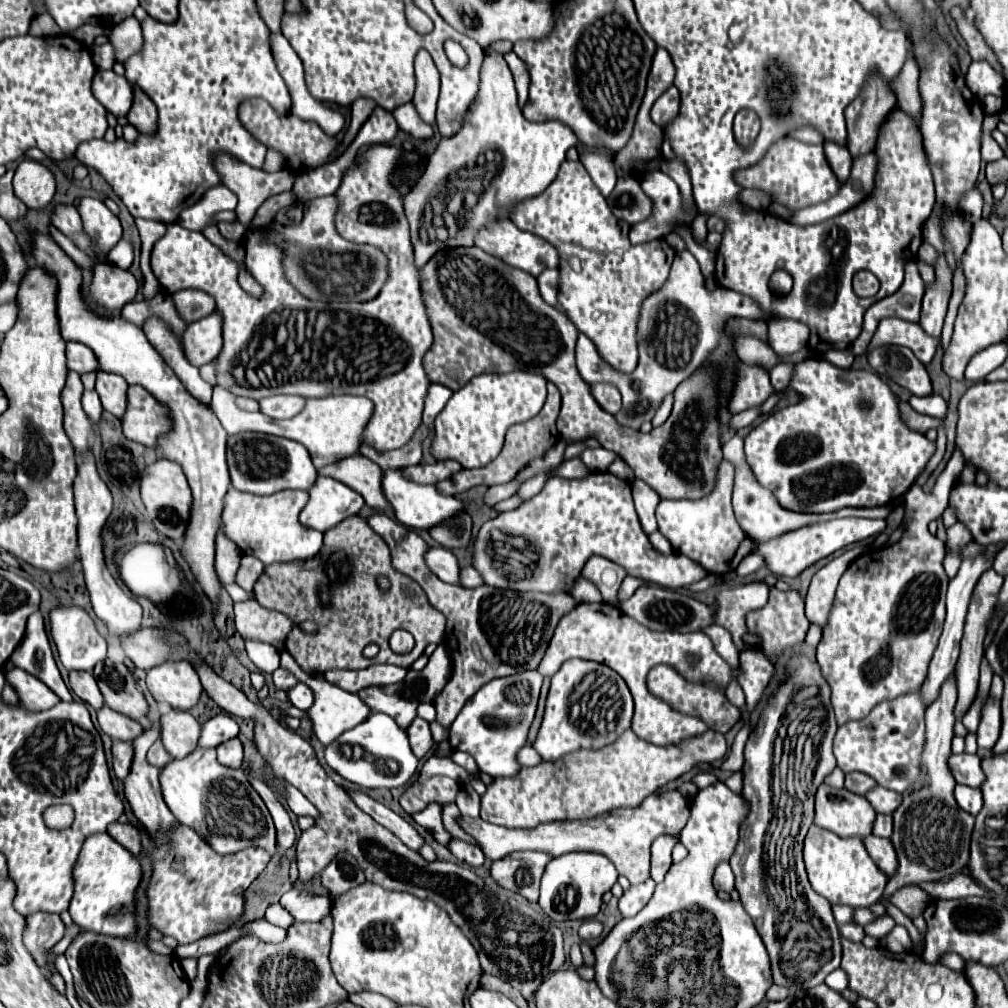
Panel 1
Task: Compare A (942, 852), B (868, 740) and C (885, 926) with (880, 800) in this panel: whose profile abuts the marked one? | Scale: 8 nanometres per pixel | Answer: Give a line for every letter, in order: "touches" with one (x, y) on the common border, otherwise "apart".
A: touches (900, 804)
B: touches (889, 788)
C: apart

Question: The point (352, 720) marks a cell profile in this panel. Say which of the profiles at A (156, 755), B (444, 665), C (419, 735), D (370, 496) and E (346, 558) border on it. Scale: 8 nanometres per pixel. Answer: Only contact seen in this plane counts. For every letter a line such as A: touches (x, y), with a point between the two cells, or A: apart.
A: apart
B: touches (365, 702)
C: apart
D: apart
E: touches (299, 666)

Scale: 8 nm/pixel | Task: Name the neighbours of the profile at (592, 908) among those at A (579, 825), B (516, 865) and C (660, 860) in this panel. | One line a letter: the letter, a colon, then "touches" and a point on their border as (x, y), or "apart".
A: touches (592, 852)
B: touches (540, 881)
C: apart

